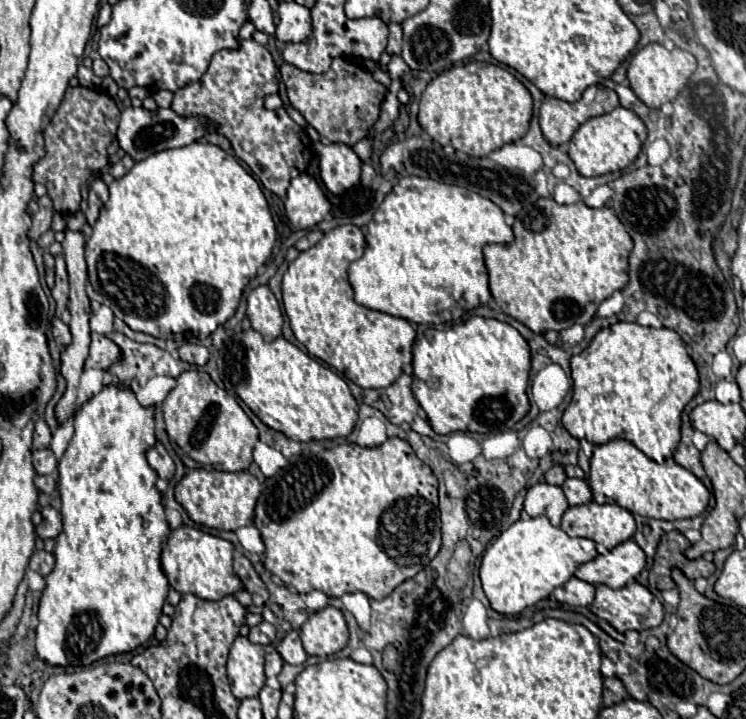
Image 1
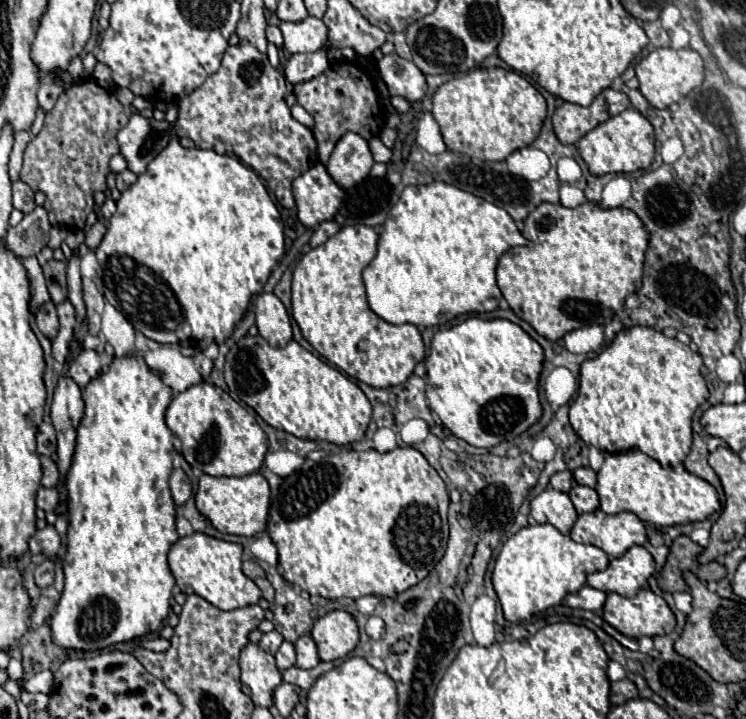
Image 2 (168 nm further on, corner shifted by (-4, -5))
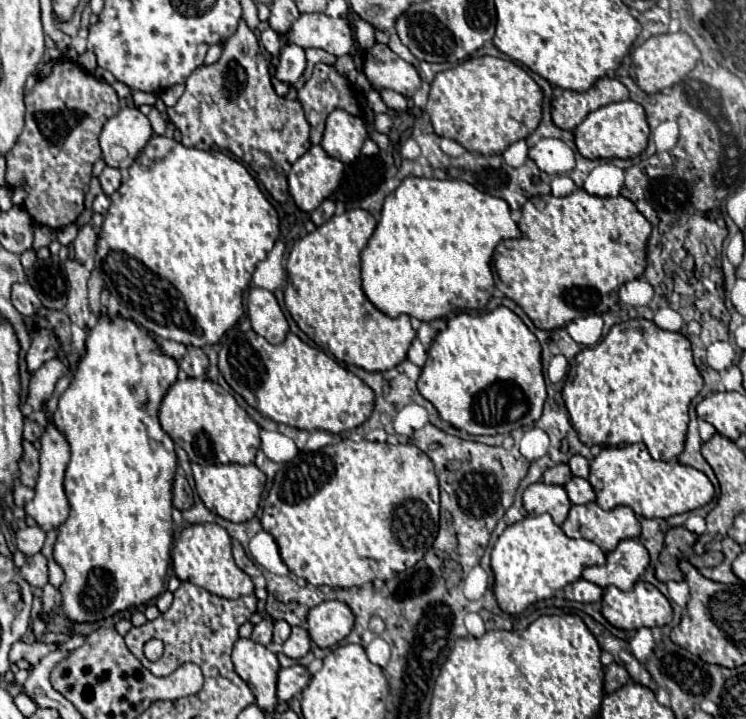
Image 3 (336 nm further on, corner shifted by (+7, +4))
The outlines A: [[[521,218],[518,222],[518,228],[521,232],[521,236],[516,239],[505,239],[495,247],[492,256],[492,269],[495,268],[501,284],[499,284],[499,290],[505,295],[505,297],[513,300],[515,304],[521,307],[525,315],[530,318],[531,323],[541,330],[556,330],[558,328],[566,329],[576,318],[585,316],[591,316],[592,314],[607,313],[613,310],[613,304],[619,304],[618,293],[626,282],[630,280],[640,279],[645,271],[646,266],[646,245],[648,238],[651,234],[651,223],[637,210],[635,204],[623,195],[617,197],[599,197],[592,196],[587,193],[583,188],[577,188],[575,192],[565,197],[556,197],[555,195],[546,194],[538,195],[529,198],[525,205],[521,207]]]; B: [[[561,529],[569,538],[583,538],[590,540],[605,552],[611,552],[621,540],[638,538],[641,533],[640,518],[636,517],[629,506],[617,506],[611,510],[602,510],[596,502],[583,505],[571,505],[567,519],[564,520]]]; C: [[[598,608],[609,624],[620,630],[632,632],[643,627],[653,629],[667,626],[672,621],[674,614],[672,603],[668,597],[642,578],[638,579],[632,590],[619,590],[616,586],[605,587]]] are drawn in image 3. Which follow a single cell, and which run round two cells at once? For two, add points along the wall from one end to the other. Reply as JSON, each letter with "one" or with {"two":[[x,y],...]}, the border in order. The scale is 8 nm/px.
{"A":"one","B":"one","C":"one"}

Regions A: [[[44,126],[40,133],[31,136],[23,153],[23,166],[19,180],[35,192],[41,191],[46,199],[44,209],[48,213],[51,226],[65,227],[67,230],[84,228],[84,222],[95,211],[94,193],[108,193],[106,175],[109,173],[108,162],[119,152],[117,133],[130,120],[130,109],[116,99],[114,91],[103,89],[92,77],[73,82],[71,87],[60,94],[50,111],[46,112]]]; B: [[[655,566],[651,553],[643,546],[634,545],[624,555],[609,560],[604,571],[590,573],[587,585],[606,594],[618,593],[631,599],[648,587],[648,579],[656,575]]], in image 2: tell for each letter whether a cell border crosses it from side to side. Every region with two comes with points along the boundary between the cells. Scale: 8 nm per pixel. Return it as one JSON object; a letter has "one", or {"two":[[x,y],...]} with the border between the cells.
{"A":"one","B":"one"}

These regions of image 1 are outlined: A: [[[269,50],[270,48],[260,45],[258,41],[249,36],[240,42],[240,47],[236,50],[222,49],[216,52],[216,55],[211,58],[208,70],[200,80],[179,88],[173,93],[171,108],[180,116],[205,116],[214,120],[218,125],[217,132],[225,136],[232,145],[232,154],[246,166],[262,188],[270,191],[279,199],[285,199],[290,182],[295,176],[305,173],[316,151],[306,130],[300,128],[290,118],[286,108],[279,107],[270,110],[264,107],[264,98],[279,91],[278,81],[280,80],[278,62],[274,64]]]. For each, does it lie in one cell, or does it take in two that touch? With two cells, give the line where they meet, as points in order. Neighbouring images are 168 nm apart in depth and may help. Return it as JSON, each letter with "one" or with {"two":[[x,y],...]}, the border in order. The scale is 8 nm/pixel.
{"A":"one"}

